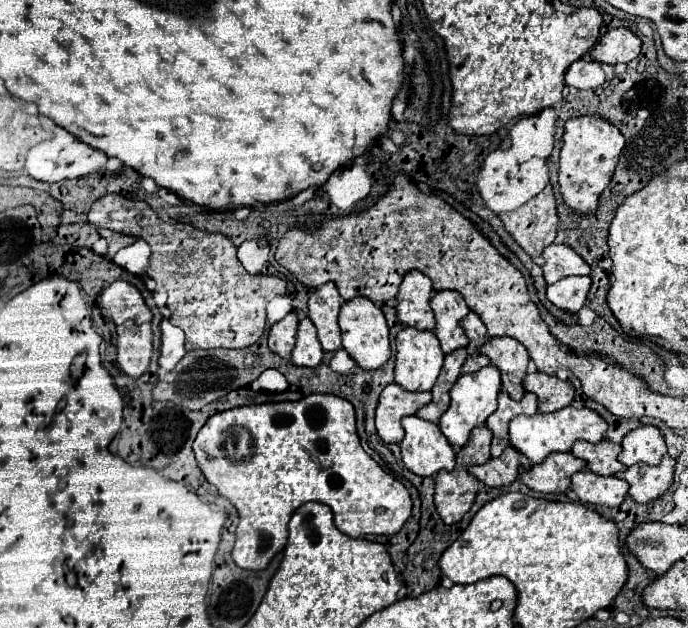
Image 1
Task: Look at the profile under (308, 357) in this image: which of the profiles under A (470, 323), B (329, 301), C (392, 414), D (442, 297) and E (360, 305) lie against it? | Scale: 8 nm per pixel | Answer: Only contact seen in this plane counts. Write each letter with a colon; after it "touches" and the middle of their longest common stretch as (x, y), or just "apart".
A: apart
B: touches (316, 333)
C: apart
D: apart
E: apart

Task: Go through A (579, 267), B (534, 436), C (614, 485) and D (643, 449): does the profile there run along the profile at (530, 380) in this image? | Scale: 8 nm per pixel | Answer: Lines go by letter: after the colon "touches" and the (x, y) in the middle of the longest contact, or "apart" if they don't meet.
A: apart
B: touches (554, 410)
C: apart
D: apart

